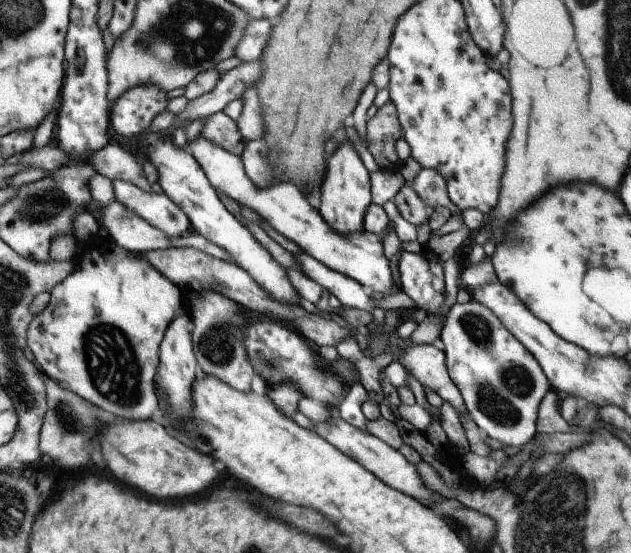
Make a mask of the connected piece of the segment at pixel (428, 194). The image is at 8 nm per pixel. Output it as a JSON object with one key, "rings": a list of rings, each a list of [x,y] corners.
{"rings":[[[428,168],[416,174],[408,186],[420,196],[420,200],[426,204],[426,214],[431,215],[436,206],[446,207],[453,215],[457,215],[464,222],[461,212],[449,199],[445,180],[438,171]]]}

